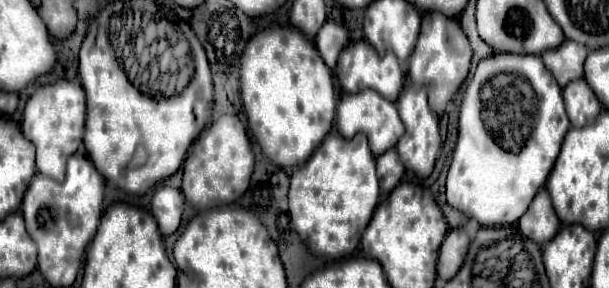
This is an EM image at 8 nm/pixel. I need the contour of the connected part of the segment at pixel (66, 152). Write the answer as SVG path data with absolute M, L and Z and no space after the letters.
M57 79L53 83L45 83L33 91L27 99L21 129L37 147L37 169L39 173L59 181L65 175L67 157L73 155L83 139L85 125L85 91L79 81Z

